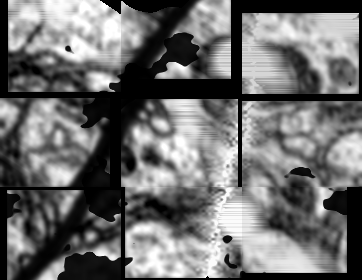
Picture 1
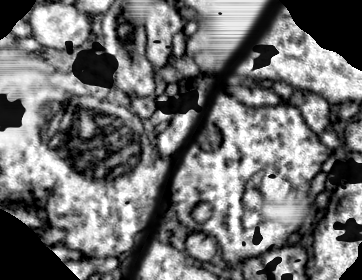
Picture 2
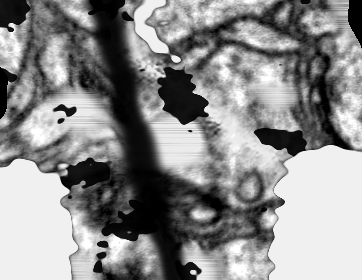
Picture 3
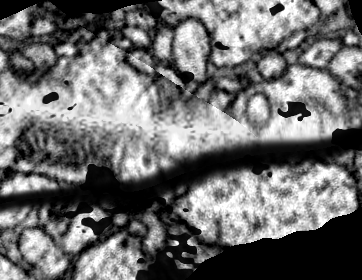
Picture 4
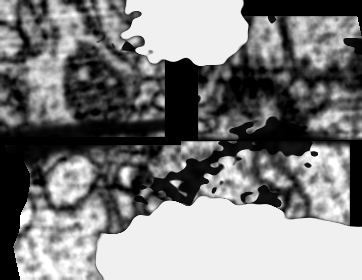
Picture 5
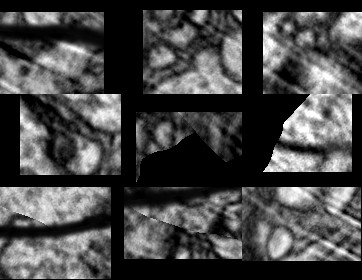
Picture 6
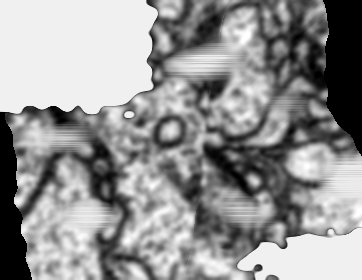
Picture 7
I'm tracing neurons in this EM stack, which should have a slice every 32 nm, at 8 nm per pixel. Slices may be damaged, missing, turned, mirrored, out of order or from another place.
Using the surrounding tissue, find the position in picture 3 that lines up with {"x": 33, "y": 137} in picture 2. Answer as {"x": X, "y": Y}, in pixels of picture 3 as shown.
{"x": 81, "y": 231}

